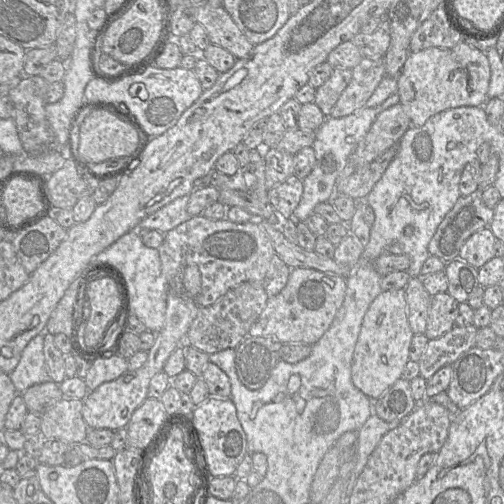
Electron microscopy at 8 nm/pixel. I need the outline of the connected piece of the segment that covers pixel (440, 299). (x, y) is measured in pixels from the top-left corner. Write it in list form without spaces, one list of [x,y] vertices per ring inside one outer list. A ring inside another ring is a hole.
[[[448,292],[432,297],[424,334],[428,340],[437,339],[455,327],[458,306],[459,302]]]

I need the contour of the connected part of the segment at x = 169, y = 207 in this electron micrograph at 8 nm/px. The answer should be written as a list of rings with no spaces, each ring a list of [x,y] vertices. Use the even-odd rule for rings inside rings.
[[[185,194],[174,199],[154,213],[146,216],[134,229],[138,231],[153,229],[167,233],[192,218],[187,212],[189,200],[190,194]]]

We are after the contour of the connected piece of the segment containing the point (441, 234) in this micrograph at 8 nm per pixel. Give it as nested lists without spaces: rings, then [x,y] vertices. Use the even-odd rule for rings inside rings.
[[[480,193],[460,196],[454,207],[447,213],[432,237],[428,252],[445,263],[459,259],[459,253],[469,237],[489,227],[494,209],[484,204]]]

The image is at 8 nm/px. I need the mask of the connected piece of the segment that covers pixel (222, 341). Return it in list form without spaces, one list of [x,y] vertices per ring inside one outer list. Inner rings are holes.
[[[246,281],[230,288],[214,304],[199,307],[190,325],[185,343],[213,354],[227,348],[236,348],[249,334],[249,330],[266,307],[268,295],[264,281]]]

